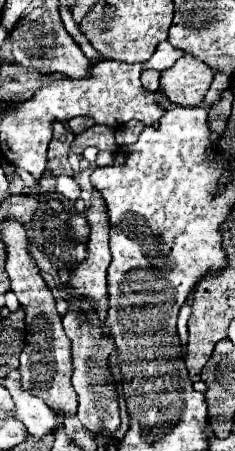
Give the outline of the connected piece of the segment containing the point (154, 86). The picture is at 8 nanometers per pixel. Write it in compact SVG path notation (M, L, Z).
M144 70L142 72L142 86L148 90L158 90L160 86L160 72L158 70Z

